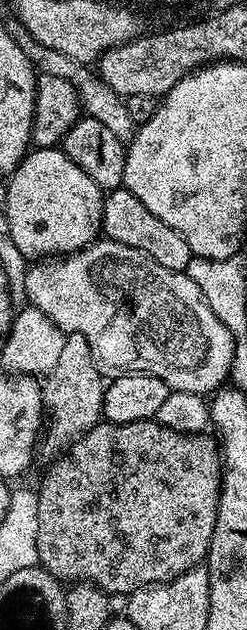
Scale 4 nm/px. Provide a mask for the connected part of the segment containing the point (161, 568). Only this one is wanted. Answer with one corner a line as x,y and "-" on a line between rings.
143,419
133,423
99,421
83,436
76,439
59,457
53,458
36,491
38,497
38,557
44,567
56,579
65,584
93,583
109,596
127,597
139,587
151,587
153,583
168,583
182,573
201,566
208,558
210,541
214,537
214,525
220,504
220,477
222,451
217,440
208,433
186,435
183,431
166,429
155,419

